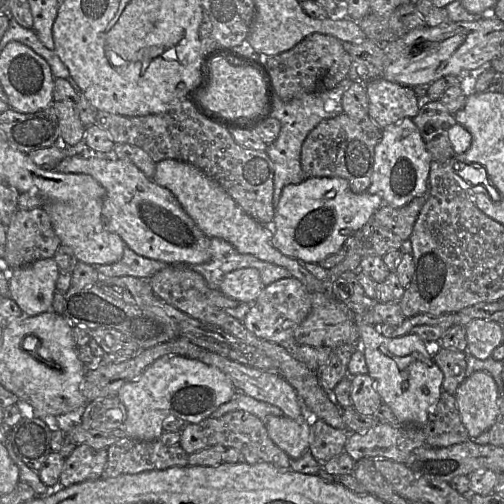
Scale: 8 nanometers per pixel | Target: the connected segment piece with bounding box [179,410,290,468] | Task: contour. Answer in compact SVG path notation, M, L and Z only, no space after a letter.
M242 410L227 413L217 419L210 417L199 423L189 423L180 435L179 445L189 455L211 446L222 445L237 449L248 464L266 462L281 468L288 468L290 465L290 457L270 439L263 420Z

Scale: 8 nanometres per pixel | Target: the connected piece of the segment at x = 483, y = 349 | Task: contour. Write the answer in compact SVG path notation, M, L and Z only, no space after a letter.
M473 319L466 326L467 350L474 357L484 360L502 344L503 325L486 319Z

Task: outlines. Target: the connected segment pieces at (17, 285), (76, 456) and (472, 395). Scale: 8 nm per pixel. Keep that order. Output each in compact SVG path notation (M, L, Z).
M53 258L36 260L9 270L8 295L26 316L51 311L60 269Z
M80 444L64 461L59 478L60 487L68 487L101 478L107 463L107 449Z
M476 371L465 378L454 395L470 439L489 431L499 413L501 396L494 378L485 371Z

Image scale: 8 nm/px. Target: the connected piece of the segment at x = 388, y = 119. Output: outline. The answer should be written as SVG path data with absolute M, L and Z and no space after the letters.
M382 78L365 83L369 117L385 128L404 118L413 119L419 112L419 96L414 88Z

